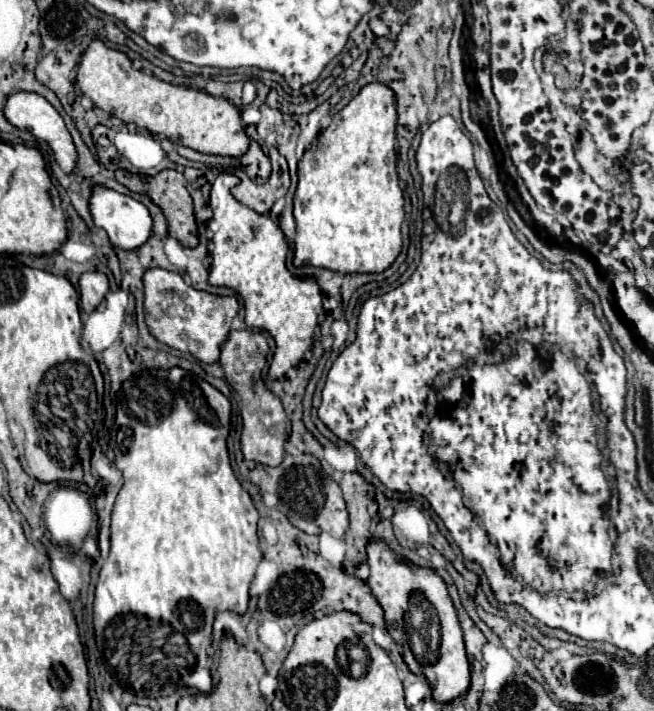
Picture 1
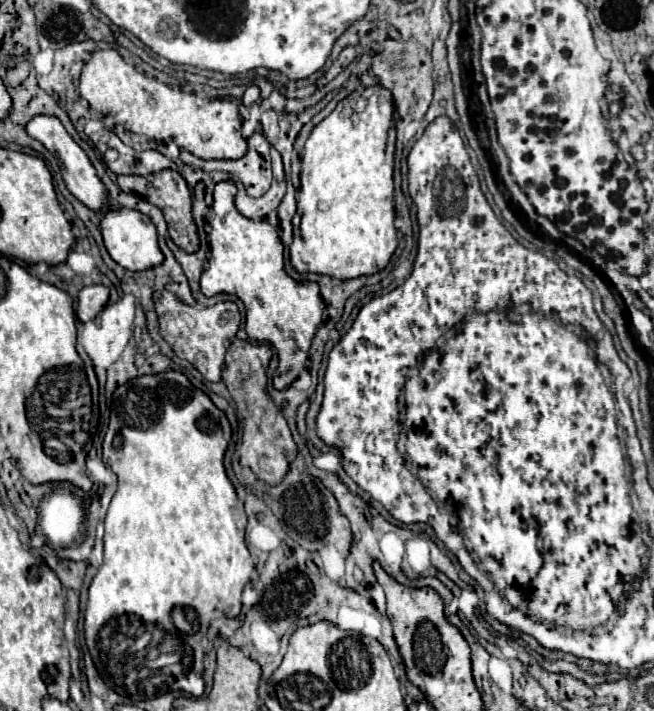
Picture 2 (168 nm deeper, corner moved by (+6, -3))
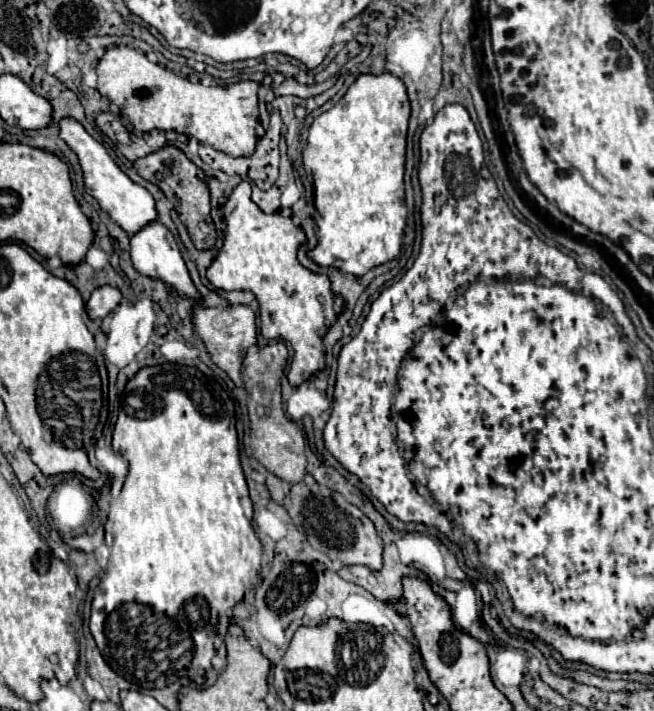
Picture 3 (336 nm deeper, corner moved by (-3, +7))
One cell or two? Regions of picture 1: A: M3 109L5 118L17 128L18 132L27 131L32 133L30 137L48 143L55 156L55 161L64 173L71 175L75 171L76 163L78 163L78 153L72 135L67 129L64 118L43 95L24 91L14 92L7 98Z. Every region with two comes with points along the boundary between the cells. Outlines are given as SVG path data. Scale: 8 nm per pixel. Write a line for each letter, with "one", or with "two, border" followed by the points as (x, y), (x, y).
A: one

